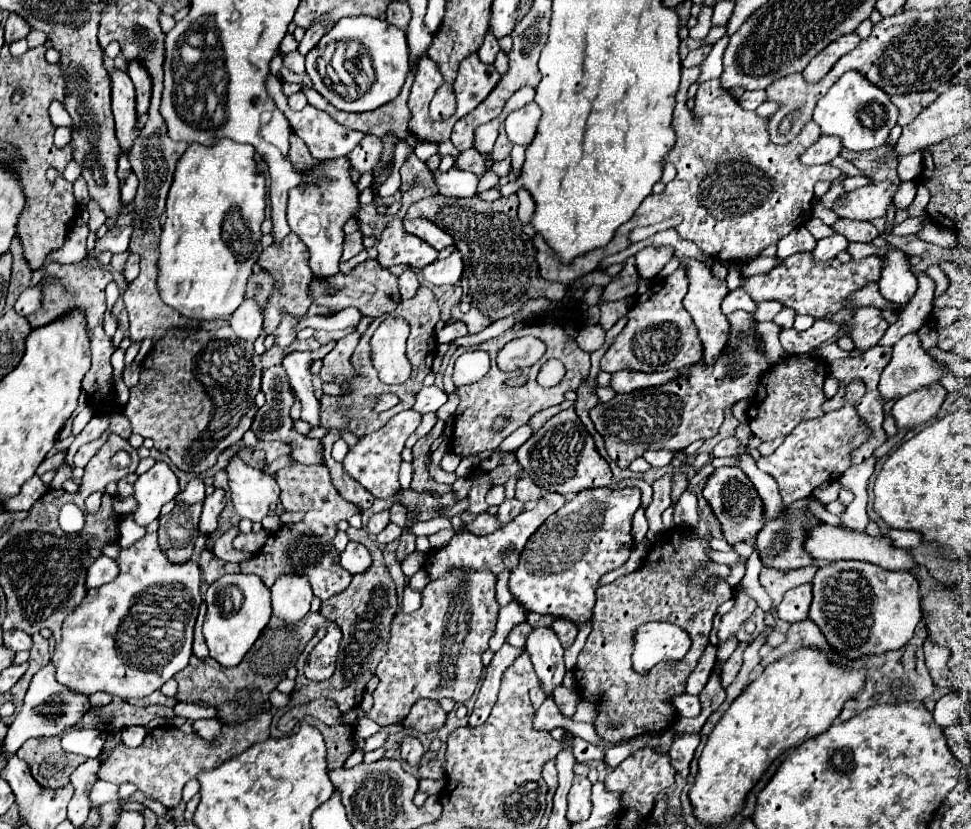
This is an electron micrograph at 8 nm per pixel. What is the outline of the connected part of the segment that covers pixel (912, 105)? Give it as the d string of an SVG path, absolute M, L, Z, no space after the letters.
M938 91L910 93L910 95L896 95L896 97L892 97L892 103L898 105L898 109L900 109L898 123L904 125L904 123L914 121L914 117L918 117L918 113L920 113L930 101L934 101L934 97L938 97Z

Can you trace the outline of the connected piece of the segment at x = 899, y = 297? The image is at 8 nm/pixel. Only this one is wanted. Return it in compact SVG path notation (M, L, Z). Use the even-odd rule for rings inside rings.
M902 249L886 253L886 265L880 275L880 293L894 303L908 303L918 289L916 275L910 271L910 257Z

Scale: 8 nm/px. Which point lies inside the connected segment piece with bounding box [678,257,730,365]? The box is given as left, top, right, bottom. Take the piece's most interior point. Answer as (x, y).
(703, 299)

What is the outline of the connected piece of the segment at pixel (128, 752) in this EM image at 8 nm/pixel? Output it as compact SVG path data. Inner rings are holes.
M260 713L238 727L224 727L222 733L228 737L218 737L216 741L204 741L198 735L184 735L178 727L158 727L150 733L150 739L144 739L140 747L126 747L122 741L110 749L110 753L102 759L98 777L110 783L134 783L148 799L164 803L168 809L174 809L182 801L182 787L198 777L204 771L220 767L224 761L240 755L250 745L266 741L270 737L270 721L272 713Z

